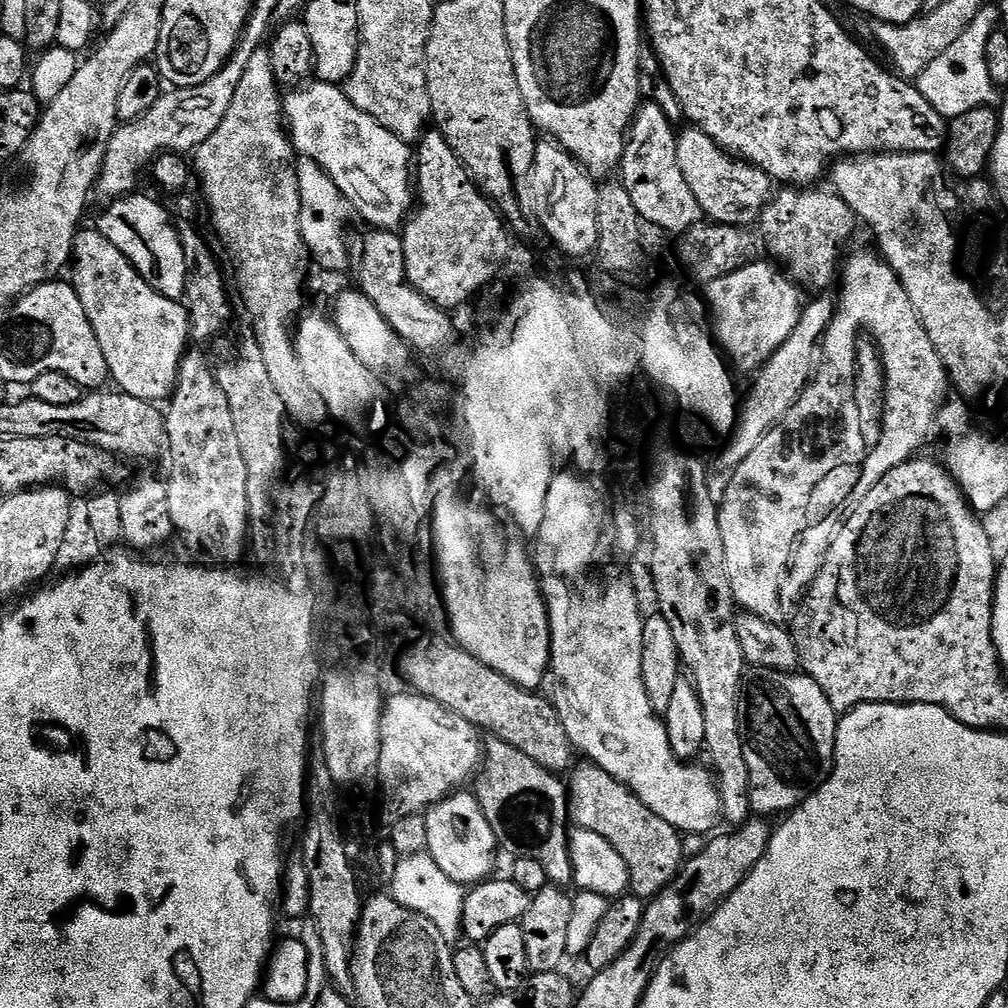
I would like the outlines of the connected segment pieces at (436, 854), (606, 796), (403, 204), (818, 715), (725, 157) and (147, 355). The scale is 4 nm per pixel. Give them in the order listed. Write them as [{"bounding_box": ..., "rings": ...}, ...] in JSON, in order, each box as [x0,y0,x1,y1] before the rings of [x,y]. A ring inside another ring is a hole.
[{"bounding_box":[424,791,498,886],"rings":[[[471,791],[453,792],[428,809],[424,821],[428,835],[426,851],[442,866],[442,874],[465,886],[481,884],[493,875],[492,867],[498,853],[496,835],[490,830],[490,822],[486,822],[486,814],[482,814],[482,806]]]},{"bounding_box":[566,762,686,902],"rings":[[[591,762],[580,763],[571,769],[566,780],[571,823],[577,828],[602,834],[602,838],[622,854],[622,862],[626,862],[631,895],[645,902],[653,900],[662,889],[670,886],[686,859],[681,833],[670,826],[670,822],[658,818],[658,814],[646,807],[625,784],[618,782],[618,778],[606,774],[606,770]]]},{"bounding_box":[283,82,414,229],"rings":[[[308,82],[289,92],[292,93],[287,93],[283,102],[293,149],[320,164],[368,226],[399,229],[414,208],[409,141],[398,138],[370,114],[358,110],[343,87]]]},{"bounding_box":[742,668,838,818],"rings":[[[765,668],[755,669],[747,677],[742,689],[742,731],[746,766],[750,770],[748,797],[757,817],[773,818],[787,814],[824,785],[836,763],[837,723],[838,714],[834,706],[830,706],[830,698],[826,698],[822,686],[818,686],[814,678],[799,671],[779,672]]]},{"bounding_box":[676,126,774,226],"rings":[[[695,126],[685,127],[676,138],[676,149],[678,150],[678,167],[686,177],[686,183],[694,198],[698,198],[698,206],[702,209],[709,221],[717,224],[752,226],[760,219],[760,214],[774,195],[773,181],[755,164],[748,163],[724,151],[717,146],[714,138],[710,138],[702,129]]]},{"bounding_box":[70,230,189,402],"rings":[[[81,230],[70,261],[71,283],[94,326],[98,346],[106,354],[109,377],[115,387],[134,398],[164,402],[171,397],[182,358],[189,351],[189,315],[181,301],[166,298],[140,277],[130,263],[99,230]]]}]

